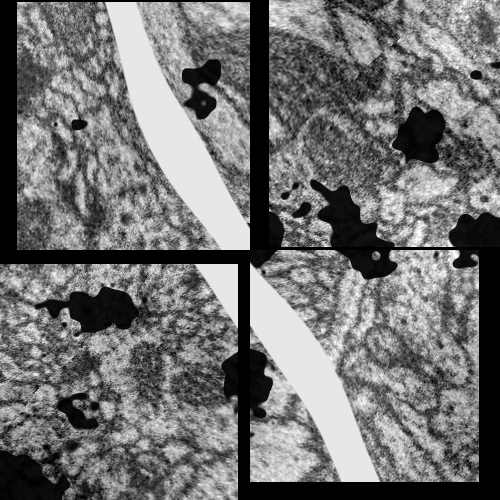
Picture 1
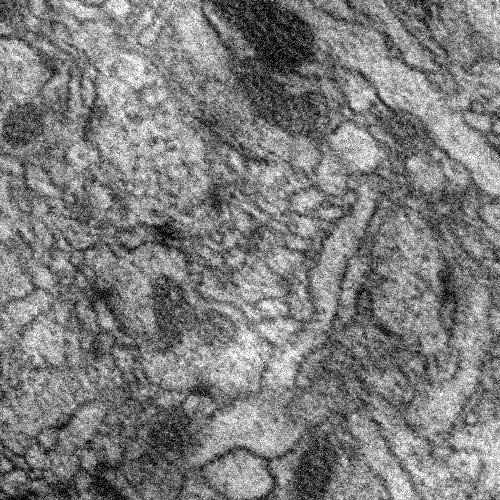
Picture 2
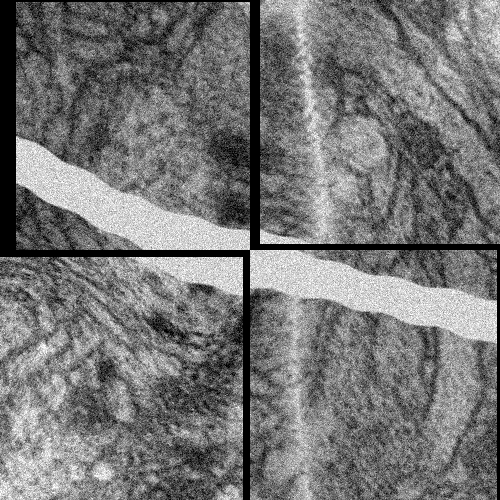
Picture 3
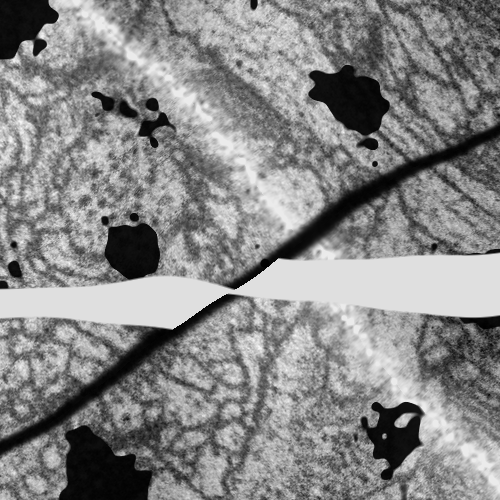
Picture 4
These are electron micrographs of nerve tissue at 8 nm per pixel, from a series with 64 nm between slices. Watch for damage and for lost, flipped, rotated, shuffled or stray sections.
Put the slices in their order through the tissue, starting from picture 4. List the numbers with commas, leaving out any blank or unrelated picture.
4, 3, 2, 1

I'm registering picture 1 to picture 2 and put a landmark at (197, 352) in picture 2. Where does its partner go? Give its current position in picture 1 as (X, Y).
(176, 405)

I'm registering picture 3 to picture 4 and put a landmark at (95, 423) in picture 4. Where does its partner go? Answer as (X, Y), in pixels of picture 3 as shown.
(153, 440)

